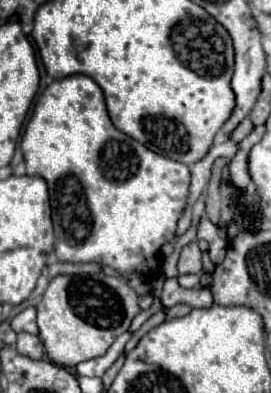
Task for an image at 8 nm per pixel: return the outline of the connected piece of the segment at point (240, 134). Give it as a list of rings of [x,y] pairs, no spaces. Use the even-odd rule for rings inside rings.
[[[244,118],[244,120],[242,120],[242,124],[232,132],[232,136],[230,136],[230,138],[232,138],[234,142],[240,142],[240,140],[244,140],[252,130],[254,130],[252,120],[250,120],[250,118]]]

